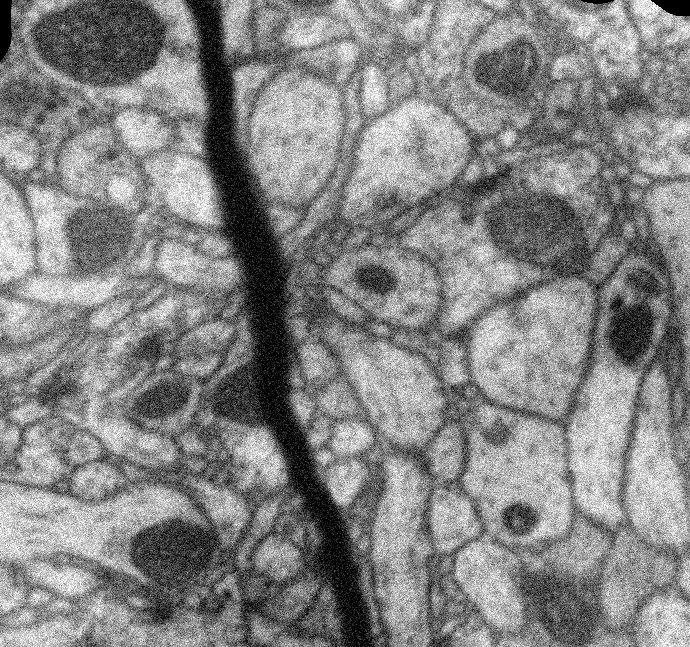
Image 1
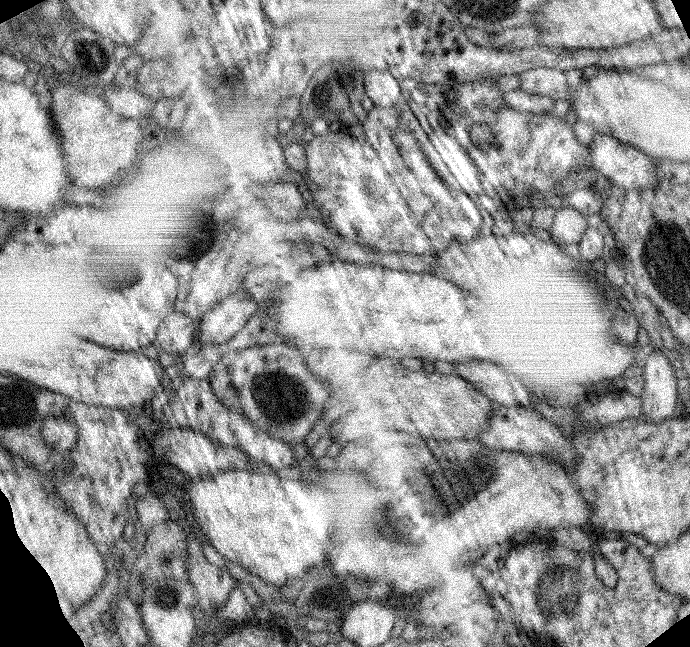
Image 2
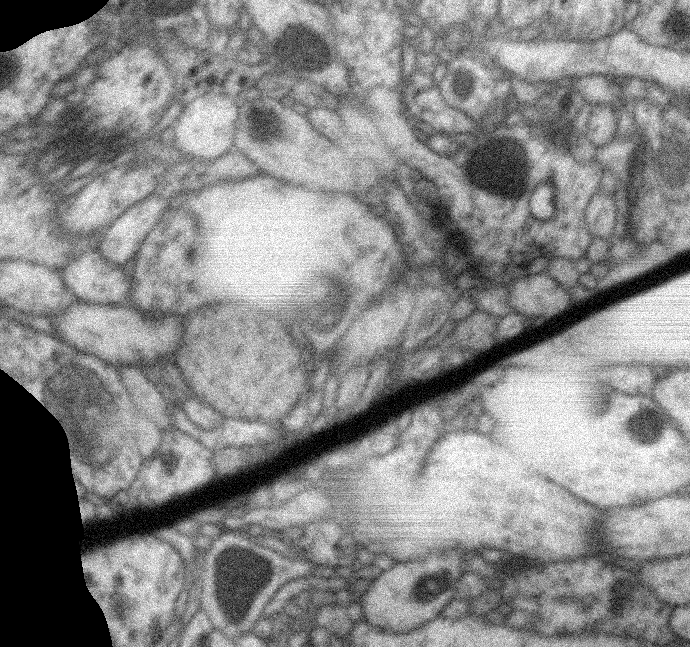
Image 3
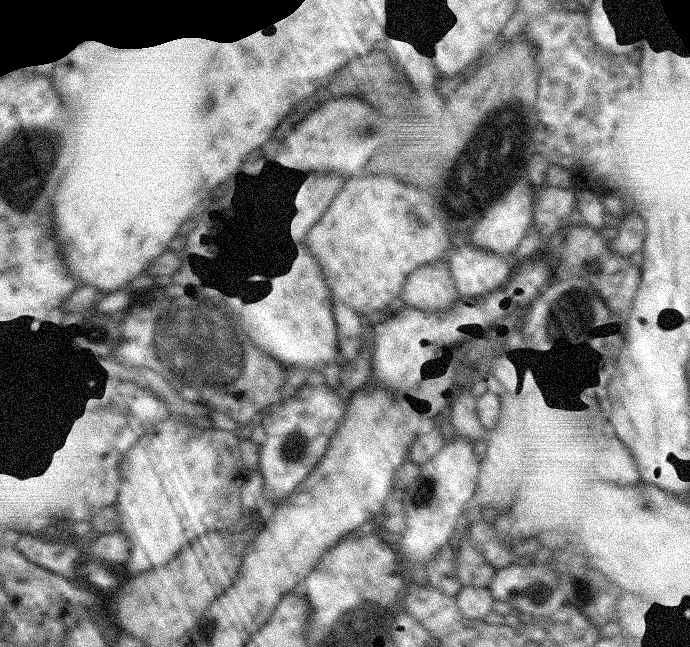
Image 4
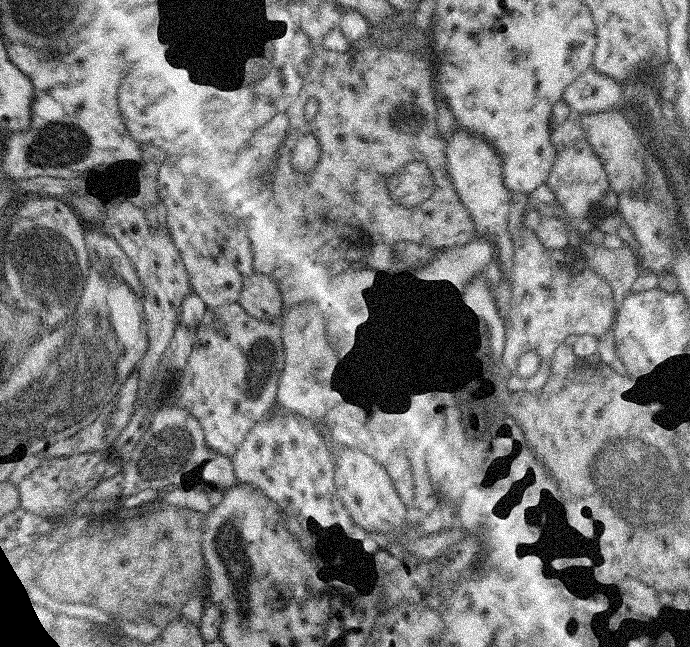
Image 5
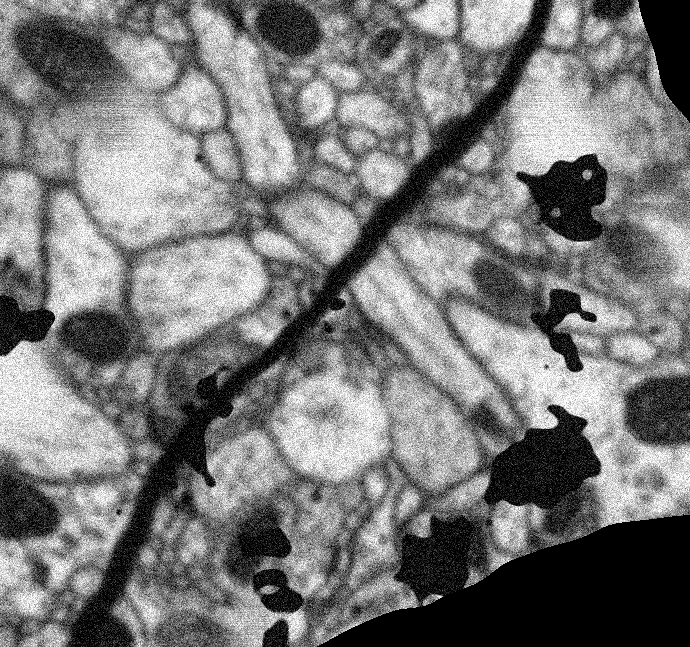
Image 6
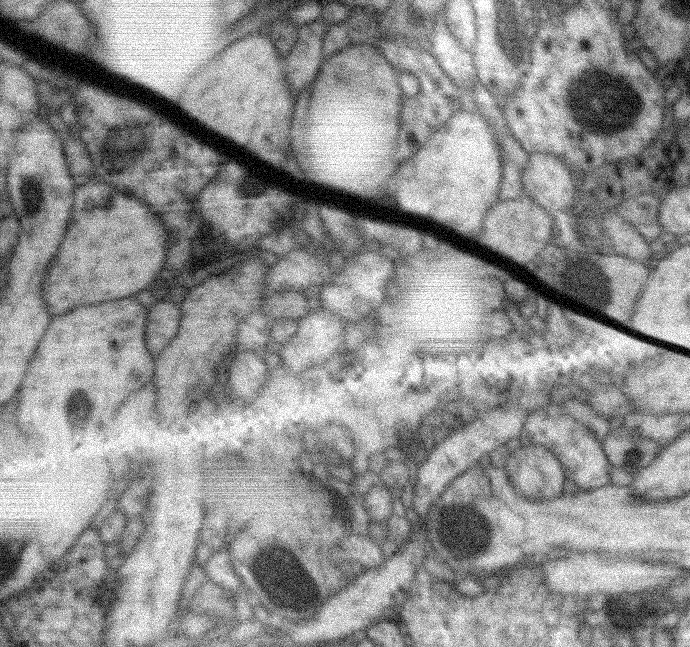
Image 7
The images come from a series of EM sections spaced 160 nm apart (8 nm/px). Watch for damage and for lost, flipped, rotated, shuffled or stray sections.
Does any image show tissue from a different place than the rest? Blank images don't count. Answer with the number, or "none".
5

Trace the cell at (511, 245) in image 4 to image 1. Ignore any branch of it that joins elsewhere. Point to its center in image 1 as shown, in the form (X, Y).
(490, 575)

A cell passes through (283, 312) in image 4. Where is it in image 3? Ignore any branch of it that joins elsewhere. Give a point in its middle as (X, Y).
(482, 493)

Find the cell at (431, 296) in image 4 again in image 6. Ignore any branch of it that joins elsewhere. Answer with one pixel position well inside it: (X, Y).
(221, 153)

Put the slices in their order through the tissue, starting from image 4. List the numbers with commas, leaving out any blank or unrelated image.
4, 6, 1, 7, 3, 2

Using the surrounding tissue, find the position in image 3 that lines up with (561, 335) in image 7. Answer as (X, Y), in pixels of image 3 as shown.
(395, 76)

